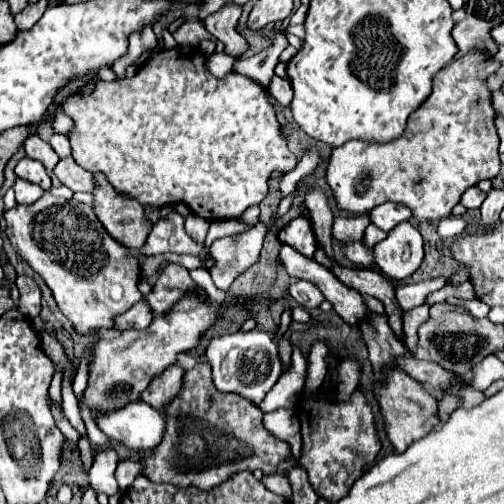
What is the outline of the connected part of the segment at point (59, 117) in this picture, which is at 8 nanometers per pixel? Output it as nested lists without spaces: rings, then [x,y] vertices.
[[[57,112],[57,114],[55,114],[55,122],[53,122],[53,132],[69,134],[71,128],[73,128],[71,116],[67,116],[67,114],[63,114],[63,112]]]

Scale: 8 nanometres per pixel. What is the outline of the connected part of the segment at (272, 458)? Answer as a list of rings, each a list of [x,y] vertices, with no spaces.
[[[199,362],[185,374],[183,390],[167,406],[167,420],[161,446],[137,454],[137,458],[143,460],[143,474],[153,482],[171,482],[175,486],[193,484],[201,490],[211,490],[241,470],[277,474],[279,464],[291,458],[289,444],[265,430],[263,412],[253,402],[239,398],[239,394],[215,390],[207,362]]]

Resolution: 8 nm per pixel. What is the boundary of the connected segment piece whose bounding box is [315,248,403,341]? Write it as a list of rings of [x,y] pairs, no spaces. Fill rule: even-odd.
[[[319,248],[315,252],[315,260],[323,266],[327,266],[343,284],[355,288],[361,296],[373,296],[379,302],[383,302],[385,306],[385,314],[387,314],[388,324],[395,332],[396,336],[402,341],[402,314],[403,310],[399,308],[397,298],[395,298],[395,288],[391,284],[389,278],[385,278],[379,272],[371,272],[371,270],[355,270],[355,268],[343,268],[339,264],[333,264],[325,252]]]

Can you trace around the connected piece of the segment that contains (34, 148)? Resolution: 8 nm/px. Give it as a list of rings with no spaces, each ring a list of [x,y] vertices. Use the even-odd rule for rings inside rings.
[[[31,136],[31,138],[25,142],[25,152],[27,152],[29,158],[39,160],[39,162],[47,168],[49,174],[53,172],[55,164],[59,162],[59,156],[57,156],[57,154],[51,150],[51,146],[49,146],[47,142],[43,142],[39,136]]]

